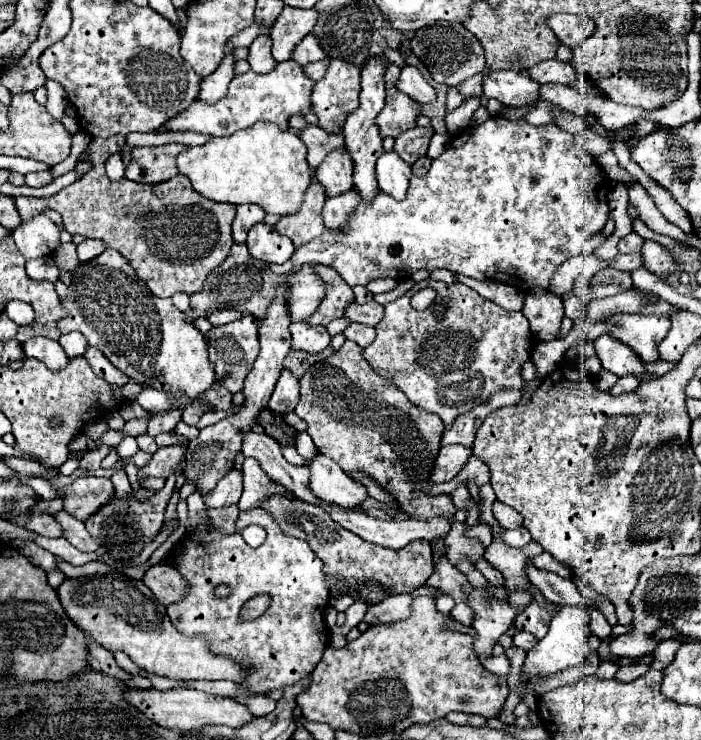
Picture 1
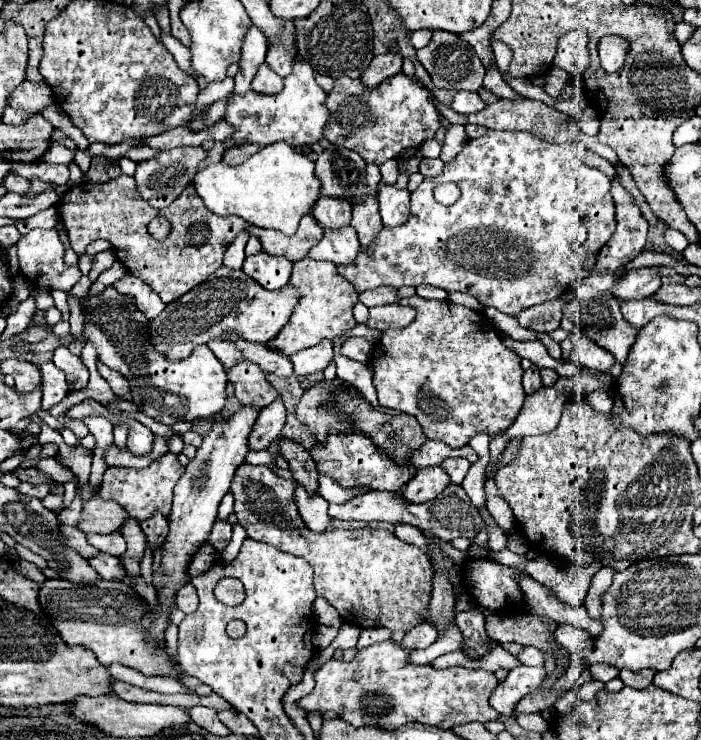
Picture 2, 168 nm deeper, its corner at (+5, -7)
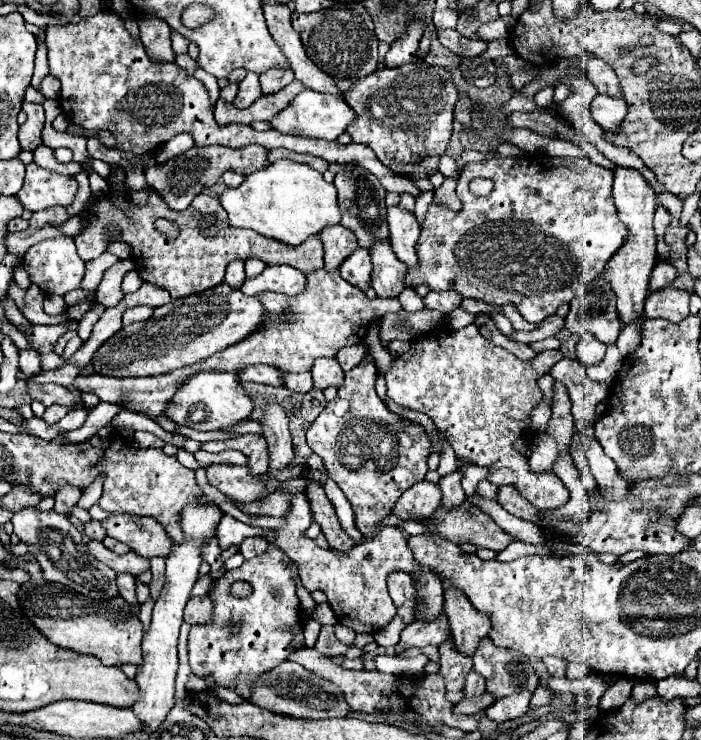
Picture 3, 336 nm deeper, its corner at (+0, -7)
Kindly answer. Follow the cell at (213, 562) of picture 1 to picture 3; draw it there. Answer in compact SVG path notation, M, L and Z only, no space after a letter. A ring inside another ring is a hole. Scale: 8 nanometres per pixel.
M270 546L270 550L266 554L256 556L252 560L246 560L240 568L230 570L230 572L226 572L226 576L216 580L216 586L210 592L210 598L214 600L214 622L208 624L208 626L192 626L190 636L188 636L190 666L192 666L192 672L196 676L210 676L222 686L232 686L234 684L240 694L250 694L250 682L258 674L278 666L280 662L286 660L286 656L290 652L294 652L290 648L290 642L294 638L292 626L300 624L300 618L298 618L300 616L300 602L298 602L296 586L294 586L294 580L292 580L292 570L282 564L282 556L284 556L284 552L280 548ZM238 580L244 580L252 586L250 596L238 598L230 592L232 584L238 582ZM232 622L240 622L240 634L230 632L228 626Z

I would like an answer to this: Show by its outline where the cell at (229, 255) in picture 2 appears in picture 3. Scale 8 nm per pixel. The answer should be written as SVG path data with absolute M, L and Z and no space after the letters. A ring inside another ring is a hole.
M234 260L232 264L228 264L224 282L226 282L230 288L236 288L236 290L238 290L238 288L244 284L244 262Z

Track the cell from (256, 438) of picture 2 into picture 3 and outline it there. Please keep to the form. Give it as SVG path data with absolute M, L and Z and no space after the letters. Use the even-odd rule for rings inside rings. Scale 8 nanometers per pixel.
M244 434L244 436L240 436L236 440L228 440L228 442L202 442L200 448L206 452L222 452L226 448L240 450L248 458L246 466L252 470L254 476L260 476L268 470L268 444L266 444L264 436Z

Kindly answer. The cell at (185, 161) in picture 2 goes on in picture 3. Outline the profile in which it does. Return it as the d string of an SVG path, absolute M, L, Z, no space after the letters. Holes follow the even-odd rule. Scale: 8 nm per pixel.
M194 146L188 152L184 152L180 158L168 160L166 164L160 164L160 166L146 168L144 174L146 174L146 182L162 196L162 200L172 210L186 210L190 206L190 202L194 200L194 196L198 196L204 188L214 186L226 170L234 170L234 172L240 172L242 176L248 176L248 174L268 166L270 164L268 152L270 150L264 150L260 146L244 146L238 150L224 148L224 146L206 146L206 148Z

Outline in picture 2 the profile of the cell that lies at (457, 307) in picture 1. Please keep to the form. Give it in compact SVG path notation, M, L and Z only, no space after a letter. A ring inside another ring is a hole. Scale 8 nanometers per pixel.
M415 294L411 298L401 298L399 304L413 306L417 316L407 328L385 330L373 350L371 366L379 404L415 416L429 440L441 440L451 448L469 444L471 436L477 432L485 430L493 438L509 428L525 402L525 392L521 388L521 358L505 346L503 334L483 312L451 304L449 300L425 300Z

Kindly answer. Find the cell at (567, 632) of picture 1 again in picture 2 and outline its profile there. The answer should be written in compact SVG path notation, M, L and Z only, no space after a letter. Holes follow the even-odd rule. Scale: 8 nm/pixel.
M517 666L509 672L509 676L495 688L491 694L491 706L503 714L511 716L515 710L515 704L529 692L537 690L545 678L545 666Z

